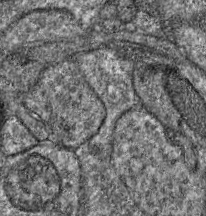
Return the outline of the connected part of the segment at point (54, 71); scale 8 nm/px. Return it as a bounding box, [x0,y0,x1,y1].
[38,59,106,150]

